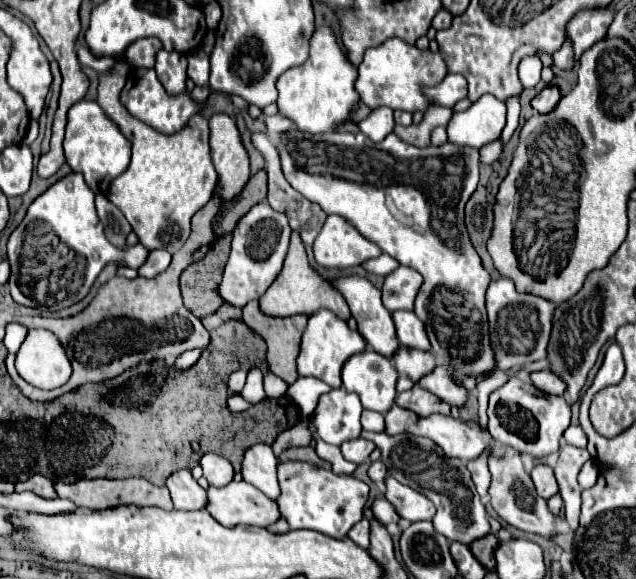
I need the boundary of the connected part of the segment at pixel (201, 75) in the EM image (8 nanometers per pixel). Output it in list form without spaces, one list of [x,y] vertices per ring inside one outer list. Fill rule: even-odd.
[[[194,50],[188,54],[188,78],[196,86],[208,86],[208,72],[210,72],[210,60],[204,50]]]

